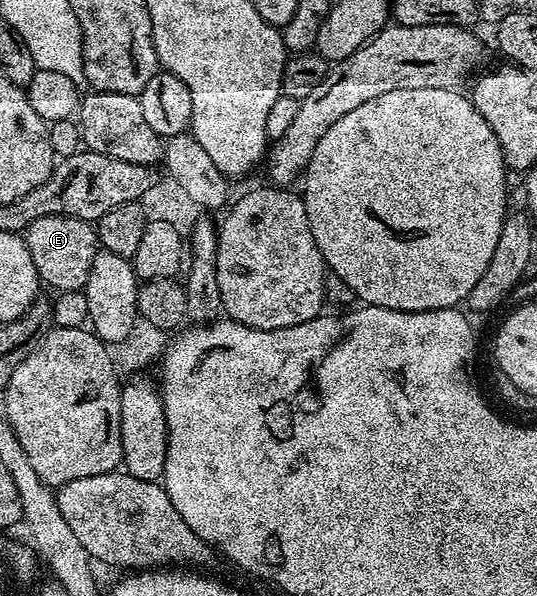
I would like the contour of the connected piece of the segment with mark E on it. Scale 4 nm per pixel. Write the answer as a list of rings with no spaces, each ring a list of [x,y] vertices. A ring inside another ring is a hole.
[[[43,216],[24,232],[27,250],[34,260],[41,282],[57,292],[83,290],[94,255],[99,248],[95,226],[72,216]]]

